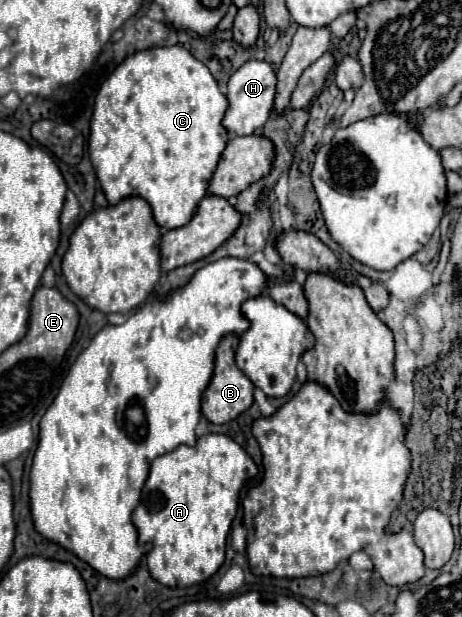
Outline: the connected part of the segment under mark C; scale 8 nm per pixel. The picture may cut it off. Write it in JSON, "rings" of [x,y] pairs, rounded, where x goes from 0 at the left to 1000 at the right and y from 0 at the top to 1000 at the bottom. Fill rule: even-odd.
{"rings":[[[340,76],[275,92],[223,131],[210,151],[193,219],[197,264],[236,332],[253,332],[271,319],[305,319],[331,335],[335,358],[348,371],[405,365],[448,316],[452,293],[491,235],[491,212],[483,206],[491,173],[496,164],[474,147],[452,112],[400,76]]]}

